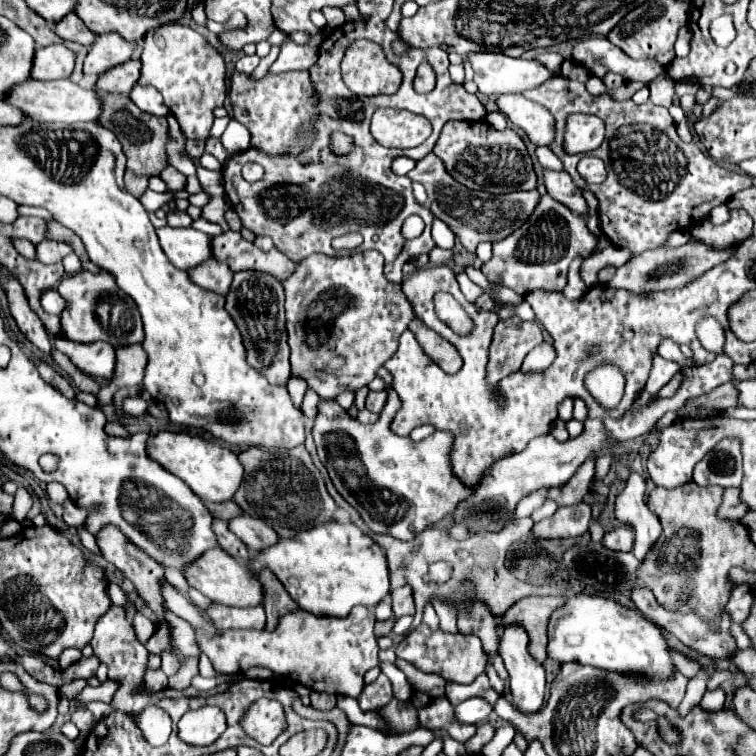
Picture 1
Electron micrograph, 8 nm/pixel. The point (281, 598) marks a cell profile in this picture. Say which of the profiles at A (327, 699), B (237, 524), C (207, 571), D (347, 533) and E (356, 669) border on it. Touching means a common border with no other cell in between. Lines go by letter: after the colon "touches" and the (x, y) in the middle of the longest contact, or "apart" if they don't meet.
A: apart
B: apart
C: touches (263, 588)
D: touches (281, 583)
E: touches (280, 616)

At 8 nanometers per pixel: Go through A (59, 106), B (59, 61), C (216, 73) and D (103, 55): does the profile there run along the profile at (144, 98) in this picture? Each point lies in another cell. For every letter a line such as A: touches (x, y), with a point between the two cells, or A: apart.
A: apart
B: apart
C: touches (158, 93)
D: apart

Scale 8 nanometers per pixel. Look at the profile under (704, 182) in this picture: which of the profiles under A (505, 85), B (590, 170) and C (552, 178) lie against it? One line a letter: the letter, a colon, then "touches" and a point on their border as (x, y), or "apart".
A: touches (538, 85)
B: touches (585, 180)
C: touches (572, 178)

